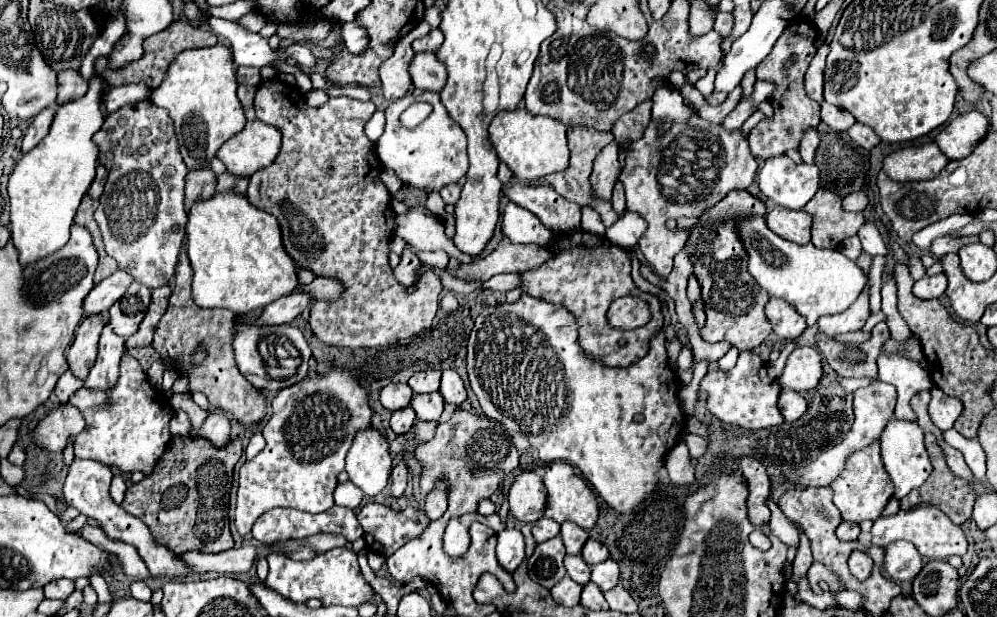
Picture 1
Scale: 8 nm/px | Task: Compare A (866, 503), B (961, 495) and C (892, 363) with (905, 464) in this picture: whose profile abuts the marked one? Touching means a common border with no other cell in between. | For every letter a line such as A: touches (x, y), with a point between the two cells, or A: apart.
A: touches (885, 469)
B: touches (931, 471)
C: touches (905, 420)

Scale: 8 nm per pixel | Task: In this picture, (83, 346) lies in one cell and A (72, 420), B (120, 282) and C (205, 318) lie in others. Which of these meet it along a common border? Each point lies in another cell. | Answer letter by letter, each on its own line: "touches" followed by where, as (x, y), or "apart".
A: apart
B: touches (94, 314)
C: apart

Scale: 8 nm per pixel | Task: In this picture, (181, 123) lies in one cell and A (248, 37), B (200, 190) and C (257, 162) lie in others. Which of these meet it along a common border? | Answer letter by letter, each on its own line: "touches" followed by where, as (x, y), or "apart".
A: touches (233, 57)
B: touches (198, 169)
C: touches (244, 124)

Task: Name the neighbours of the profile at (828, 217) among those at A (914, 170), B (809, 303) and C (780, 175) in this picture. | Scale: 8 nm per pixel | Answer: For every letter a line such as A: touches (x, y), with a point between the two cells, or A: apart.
A: apart
B: touches (823, 248)
C: touches (811, 197)

